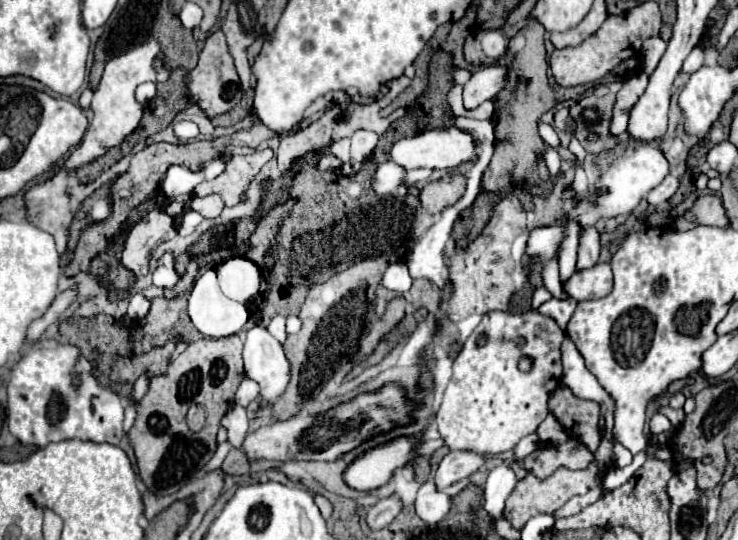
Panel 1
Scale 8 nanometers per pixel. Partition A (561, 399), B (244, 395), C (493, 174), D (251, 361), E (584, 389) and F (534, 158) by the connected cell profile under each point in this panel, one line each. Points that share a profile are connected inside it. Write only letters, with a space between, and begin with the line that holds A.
A
B
C F
D
E

